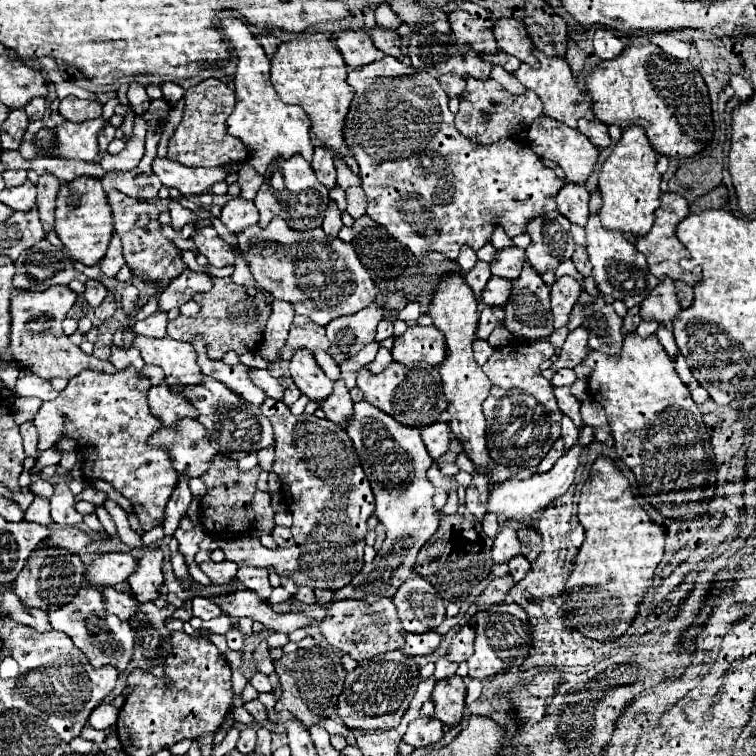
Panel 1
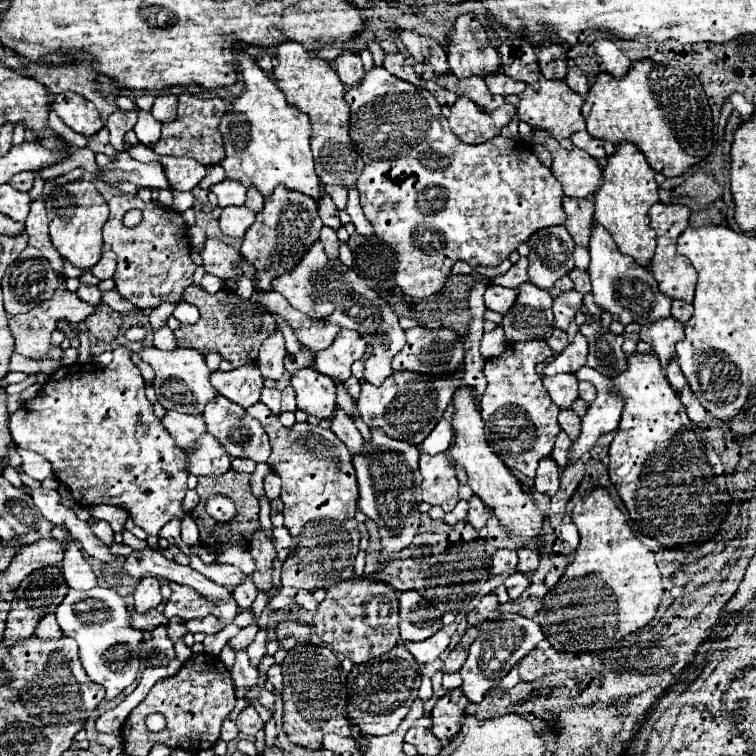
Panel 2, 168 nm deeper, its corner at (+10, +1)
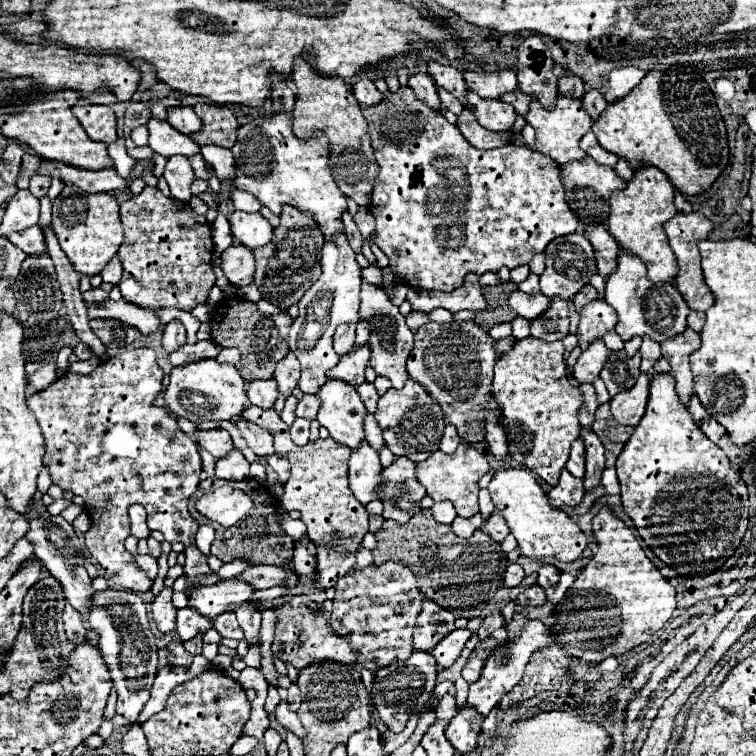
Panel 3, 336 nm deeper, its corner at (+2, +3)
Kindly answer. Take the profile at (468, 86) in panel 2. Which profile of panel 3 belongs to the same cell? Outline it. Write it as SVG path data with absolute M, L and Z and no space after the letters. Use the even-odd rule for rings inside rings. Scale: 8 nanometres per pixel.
M468 93L470 105L474 105L474 115L478 123L488 131L512 131L512 125L516 121L514 107L502 101L480 101L476 93Z

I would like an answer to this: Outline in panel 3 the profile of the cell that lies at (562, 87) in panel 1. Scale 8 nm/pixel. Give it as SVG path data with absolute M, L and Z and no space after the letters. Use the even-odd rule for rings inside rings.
M558 95L558 101L556 101L556 109L548 111L544 109L538 101L532 101L530 103L530 111L526 115L526 121L534 127L536 131L536 143L532 145L536 151L544 153L544 155L550 155L558 165L564 165L566 161L572 161L572 159L584 159L586 153L578 147L580 139L590 131L592 127L592 119L590 115L582 109L582 103L580 101L570 101L568 97L564 95Z

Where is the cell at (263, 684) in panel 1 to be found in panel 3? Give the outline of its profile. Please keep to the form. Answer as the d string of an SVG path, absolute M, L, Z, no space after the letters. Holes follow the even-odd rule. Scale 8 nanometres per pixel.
M282 701L280 705L278 705L278 709L276 709L276 713L274 713L274 717L276 717L276 721L284 727L284 729L288 729L288 731L292 731L296 737L300 737L300 739L304 739L304 727L302 727L302 723L300 723L300 719L298 719L298 715L294 713L294 711L290 711L288 709L288 703L286 701Z

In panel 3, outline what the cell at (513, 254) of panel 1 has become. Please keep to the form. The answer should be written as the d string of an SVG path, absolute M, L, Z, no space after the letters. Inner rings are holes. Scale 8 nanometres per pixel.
M530 273L528 279L522 281L522 283L518 285L518 289L524 291L524 293L532 293L532 295L534 295L534 293L540 293L540 287L538 287L538 275Z

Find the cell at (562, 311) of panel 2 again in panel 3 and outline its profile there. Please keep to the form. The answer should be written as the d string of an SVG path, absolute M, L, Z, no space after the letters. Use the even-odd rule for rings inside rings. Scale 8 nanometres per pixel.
M592 301L588 303L580 313L580 327L578 327L578 341L594 343L602 339L608 331L616 329L616 313L612 313L612 307L606 301Z

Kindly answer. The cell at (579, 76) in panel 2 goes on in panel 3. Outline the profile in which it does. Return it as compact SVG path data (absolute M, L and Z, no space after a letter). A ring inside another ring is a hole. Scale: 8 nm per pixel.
M592 89L592 91L588 91L586 95L584 95L584 99L582 99L582 107L586 109L586 113L592 117L592 121L596 121L600 115L602 115L602 111L606 109L606 99L602 97L602 93L598 93L596 89Z

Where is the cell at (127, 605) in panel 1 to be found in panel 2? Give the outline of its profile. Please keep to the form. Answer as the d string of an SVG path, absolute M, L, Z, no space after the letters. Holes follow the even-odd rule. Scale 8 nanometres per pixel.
M150 609L146 613L136 613L130 611L130 625L136 629L152 629L156 625L166 625L168 619L164 619L162 613L158 613L156 609Z

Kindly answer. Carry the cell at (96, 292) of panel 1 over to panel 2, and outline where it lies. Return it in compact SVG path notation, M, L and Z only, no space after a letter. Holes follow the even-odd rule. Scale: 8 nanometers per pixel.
M80 285L78 291L76 291L76 295L78 295L82 301L90 303L90 305L98 305L98 303L100 303L100 289L94 287L94 285Z

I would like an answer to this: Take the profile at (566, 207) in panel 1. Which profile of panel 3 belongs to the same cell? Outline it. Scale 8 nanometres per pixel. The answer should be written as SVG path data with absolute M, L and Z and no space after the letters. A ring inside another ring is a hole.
M592 225L586 233L588 241L592 241L592 247L596 251L598 261L598 273L608 279L616 271L616 261L620 255L620 247L616 245L616 239L604 229L604 225Z

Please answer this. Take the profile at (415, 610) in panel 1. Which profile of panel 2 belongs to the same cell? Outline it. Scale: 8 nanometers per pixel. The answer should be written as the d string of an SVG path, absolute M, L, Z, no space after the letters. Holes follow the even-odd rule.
M400 591L400 637L404 641L422 641L432 637L440 627L440 611L418 591Z

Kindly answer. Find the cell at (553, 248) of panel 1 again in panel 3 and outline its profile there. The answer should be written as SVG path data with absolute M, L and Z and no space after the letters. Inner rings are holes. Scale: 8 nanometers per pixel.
M582 233L558 237L548 245L544 253L546 253L546 271L540 275L540 289L546 297L560 297L564 301L572 299L584 285L590 283L590 277L596 271L594 249Z

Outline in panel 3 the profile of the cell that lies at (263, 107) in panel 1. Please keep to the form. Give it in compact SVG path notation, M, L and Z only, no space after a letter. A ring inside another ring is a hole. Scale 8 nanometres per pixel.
M290 113L258 117L254 121L238 129L238 141L232 147L236 159L234 185L252 193L274 215L280 215L282 205L292 205L302 213L308 211L326 241L332 241L336 233L344 233L342 213L348 211L348 201L330 173L328 139L322 133L316 133L308 141L294 137Z

